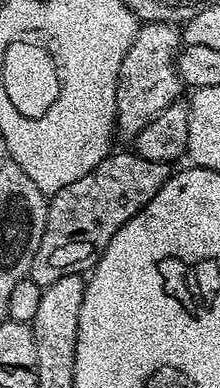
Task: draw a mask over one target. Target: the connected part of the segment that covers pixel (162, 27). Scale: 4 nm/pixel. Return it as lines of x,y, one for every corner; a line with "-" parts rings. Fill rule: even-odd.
146,22
139,27
128,54
124,54
124,62
120,62
116,90
116,132
119,137
138,136
140,130
152,122
152,118
156,118
173,100
183,95
184,85
176,67
179,48
179,33
171,25

